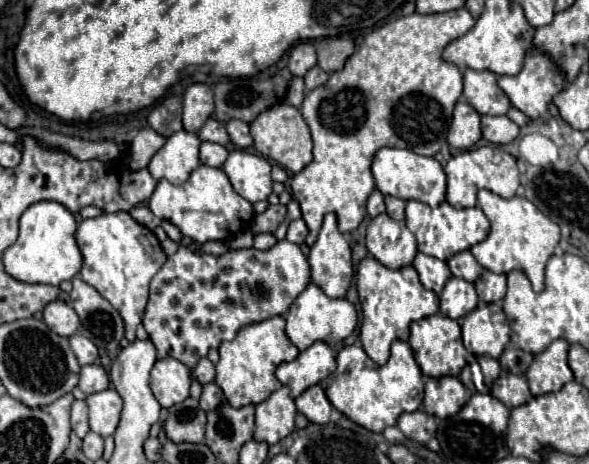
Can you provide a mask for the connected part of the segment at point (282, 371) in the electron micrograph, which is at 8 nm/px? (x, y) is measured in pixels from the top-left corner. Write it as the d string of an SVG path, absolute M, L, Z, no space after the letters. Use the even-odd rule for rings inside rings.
M316 341L308 349L304 349L294 361L282 363L276 369L276 377L282 385L290 387L292 391L290 395L296 399L302 391L320 383L334 371L336 371L334 349L324 341Z

